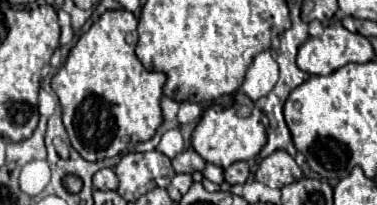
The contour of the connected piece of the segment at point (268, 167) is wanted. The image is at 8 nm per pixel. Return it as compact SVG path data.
M275 151L269 157L265 157L255 173L257 181L261 181L273 189L281 189L293 181L299 181L301 177L303 177L303 173L301 173L299 165L285 151Z

